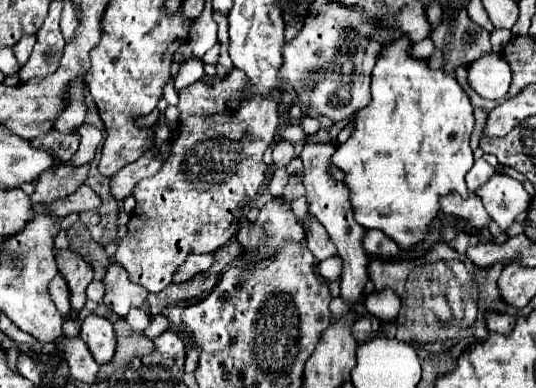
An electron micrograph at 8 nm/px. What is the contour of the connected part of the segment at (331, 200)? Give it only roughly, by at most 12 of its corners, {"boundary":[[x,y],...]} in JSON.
{"boundary":[[334,144],[302,148],[310,214],[342,258],[340,296],[368,286],[364,228],[350,188],[330,174]]}

